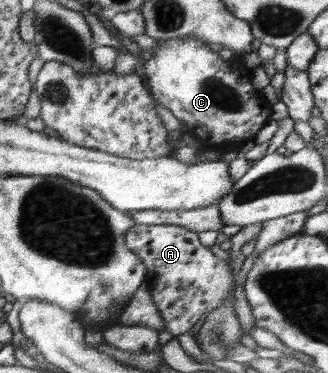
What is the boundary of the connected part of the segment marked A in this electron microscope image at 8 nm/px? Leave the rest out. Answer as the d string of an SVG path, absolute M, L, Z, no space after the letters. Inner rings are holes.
M136 223L124 234L124 245L146 265L152 300L173 336L185 334L214 308L224 305L224 297L234 285L228 261L216 257L200 243L197 232L184 226Z

